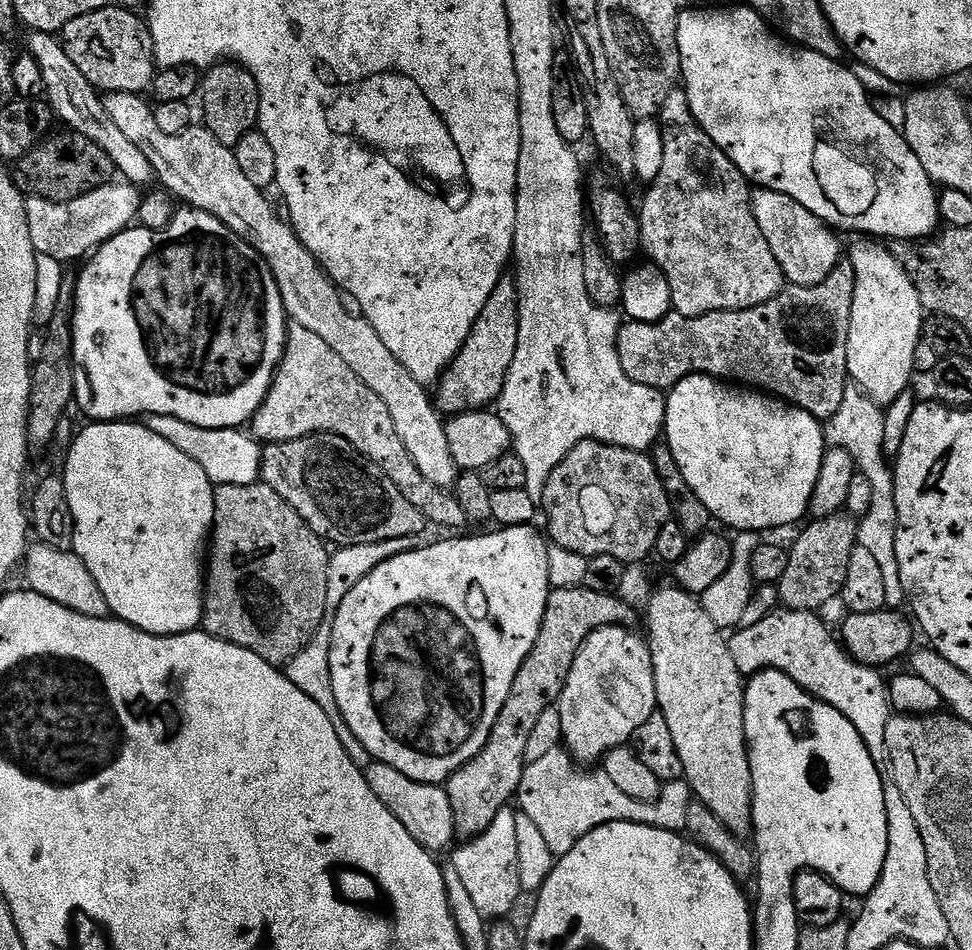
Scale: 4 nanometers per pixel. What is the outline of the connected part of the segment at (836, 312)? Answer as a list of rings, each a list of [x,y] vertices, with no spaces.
[[[841,262],[836,265],[836,270],[831,272],[826,279],[818,286],[803,288],[797,284],[786,286],[775,296],[770,298],[762,306],[754,306],[746,310],[737,312],[712,312],[709,316],[683,316],[673,311],[671,314],[662,317],[656,323],[650,321],[632,320],[631,322],[621,323],[620,333],[616,339],[618,346],[618,358],[622,362],[622,370],[634,382],[650,388],[670,390],[682,378],[687,376],[712,376],[715,380],[731,382],[736,386],[751,386],[765,394],[771,394],[789,404],[794,408],[806,410],[816,420],[827,422],[834,414],[838,414],[838,406],[842,406],[842,398],[846,390],[850,387],[850,377],[848,375],[848,335],[850,334],[850,314],[854,306],[854,266],[850,262]]]

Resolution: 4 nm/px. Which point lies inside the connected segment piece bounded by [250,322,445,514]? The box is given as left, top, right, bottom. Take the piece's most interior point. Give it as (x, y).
(313, 391)

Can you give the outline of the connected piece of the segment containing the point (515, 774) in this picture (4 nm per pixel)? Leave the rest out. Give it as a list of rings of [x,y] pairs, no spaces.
[[[586,587],[552,588],[548,593],[546,614],[538,630],[538,638],[518,674],[514,686],[500,711],[498,722],[486,742],[486,746],[466,766],[459,768],[446,782],[450,806],[461,837],[480,836],[494,821],[498,812],[513,803],[524,773],[526,742],[542,710],[553,707],[559,701],[566,678],[578,658],[578,650],[600,628],[612,624],[635,625],[636,612],[616,594],[598,594],[598,590]]]

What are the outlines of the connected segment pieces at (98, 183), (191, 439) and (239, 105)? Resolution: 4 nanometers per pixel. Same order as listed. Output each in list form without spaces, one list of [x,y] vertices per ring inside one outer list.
[[[64,130],[61,133],[61,136],[49,135],[41,140],[36,147],[31,148],[23,158],[15,161],[14,179],[16,187],[24,193],[25,197],[37,196],[38,198],[46,198],[50,202],[65,204],[74,198],[82,198],[86,194],[98,190],[104,184],[113,183],[117,171],[102,149],[94,146],[94,142],[90,142],[90,138],[82,138],[71,130]]]
[[[149,416],[146,427],[154,434],[158,434],[158,438],[170,442],[170,446],[178,446],[178,450],[182,450],[186,458],[194,458],[194,462],[198,462],[198,466],[206,470],[213,485],[246,486],[261,479],[262,448],[247,431],[239,428],[203,428],[169,416]]]
[[[221,62],[207,69],[202,76],[198,100],[204,103],[203,127],[208,128],[222,146],[235,149],[236,144],[259,125],[260,87],[254,82],[254,74],[241,64]]]

